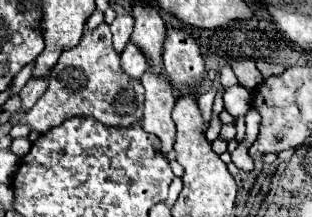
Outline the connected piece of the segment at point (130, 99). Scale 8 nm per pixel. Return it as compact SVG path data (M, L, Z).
M99 24L95 30L85 32L81 42L65 50L57 64L53 66L53 72L49 76L49 88L37 100L37 104L31 108L29 114L25 114L19 122L29 124L35 132L43 134L53 126L59 126L63 120L73 116L83 118L95 118L105 126L133 126L141 122L143 116L143 86L139 80L133 80L127 76L127 72L121 68L119 52L111 46L111 32L109 24Z

